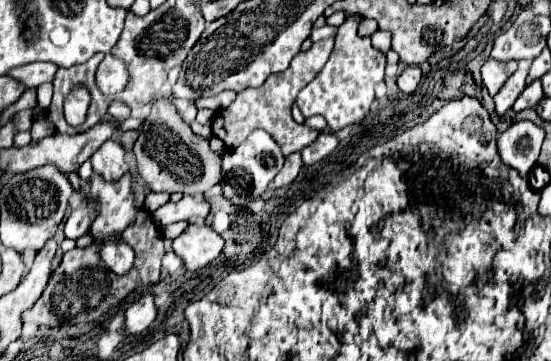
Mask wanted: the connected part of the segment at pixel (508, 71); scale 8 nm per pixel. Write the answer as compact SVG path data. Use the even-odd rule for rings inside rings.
M489 58L483 68L481 68L481 74L483 74L483 84L487 86L489 94L495 96L501 86L507 82L507 78L517 70L517 62L495 62L493 58Z

